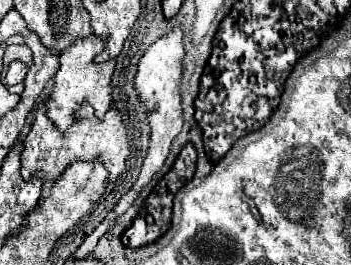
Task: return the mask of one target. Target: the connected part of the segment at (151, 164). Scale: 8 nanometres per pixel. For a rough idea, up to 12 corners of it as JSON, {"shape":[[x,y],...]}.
{"shape":[[179,27],[157,39],[137,65],[133,89],[147,109],[149,153],[123,215],[163,167],[183,127]]}

